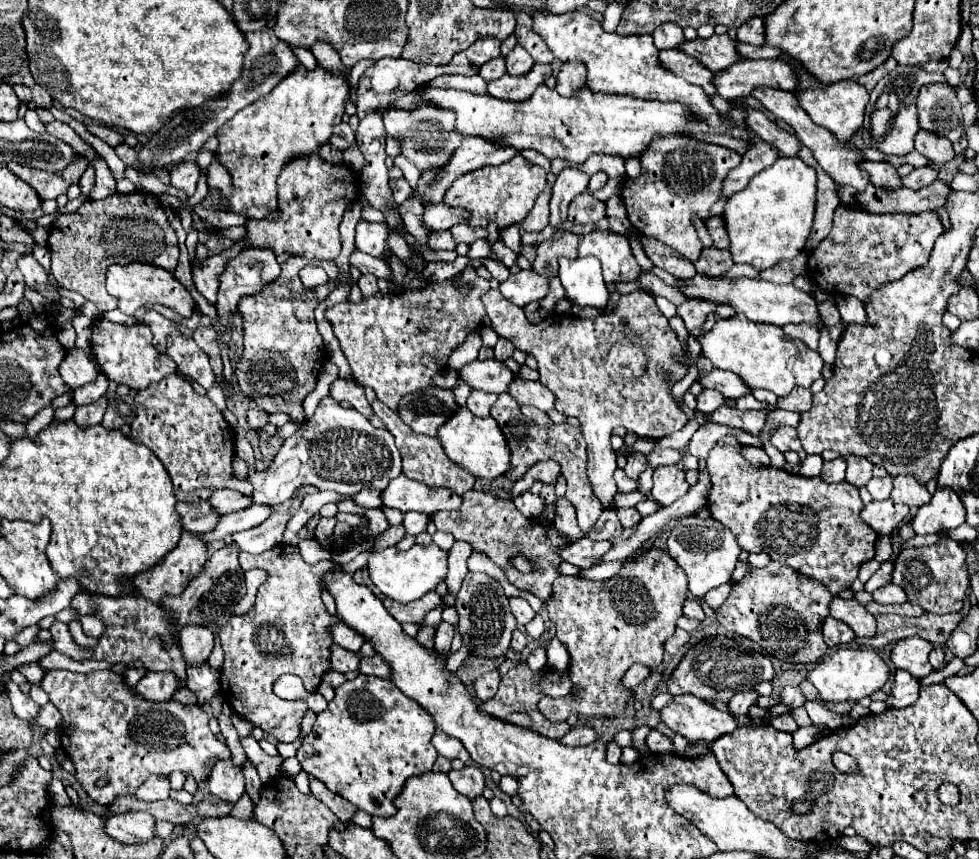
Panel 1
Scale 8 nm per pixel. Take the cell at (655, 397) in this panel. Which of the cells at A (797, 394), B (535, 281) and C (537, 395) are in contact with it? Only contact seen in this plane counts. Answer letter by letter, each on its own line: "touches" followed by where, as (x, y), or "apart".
A: apart
B: touches (509, 300)
C: touches (550, 390)

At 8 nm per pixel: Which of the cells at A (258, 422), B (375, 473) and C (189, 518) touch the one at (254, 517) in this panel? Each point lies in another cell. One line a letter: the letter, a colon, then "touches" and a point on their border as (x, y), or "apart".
A: apart
B: touches (265, 503)
C: touches (215, 528)

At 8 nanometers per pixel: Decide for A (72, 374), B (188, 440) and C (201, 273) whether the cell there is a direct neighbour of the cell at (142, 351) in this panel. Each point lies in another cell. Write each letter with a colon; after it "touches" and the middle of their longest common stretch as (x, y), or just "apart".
A: touches (96, 359)
B: touches (157, 380)
C: apart

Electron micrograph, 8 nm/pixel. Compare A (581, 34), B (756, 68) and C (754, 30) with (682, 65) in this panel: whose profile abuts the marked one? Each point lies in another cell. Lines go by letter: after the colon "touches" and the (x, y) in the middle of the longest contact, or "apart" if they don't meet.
A: touches (681, 75)
B: touches (711, 84)
C: apart

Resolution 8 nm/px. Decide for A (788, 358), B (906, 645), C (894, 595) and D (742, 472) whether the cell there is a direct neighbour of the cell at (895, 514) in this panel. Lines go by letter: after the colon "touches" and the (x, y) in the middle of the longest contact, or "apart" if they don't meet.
A: apart
B: apart
C: apart
D: touches (866, 522)

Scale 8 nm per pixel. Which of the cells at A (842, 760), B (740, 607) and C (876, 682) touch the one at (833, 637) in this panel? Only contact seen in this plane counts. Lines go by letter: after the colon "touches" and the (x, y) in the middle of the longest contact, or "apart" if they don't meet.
A: apart
B: touches (822, 633)
C: touches (840, 647)

